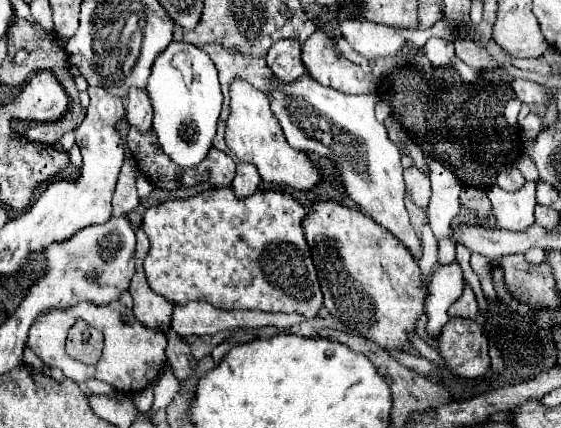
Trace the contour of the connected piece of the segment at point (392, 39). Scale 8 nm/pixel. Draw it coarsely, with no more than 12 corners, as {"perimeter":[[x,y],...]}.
{"perimeter":[[357,19],[339,29],[367,59],[395,55],[406,37],[423,47],[431,29],[391,29]]}

